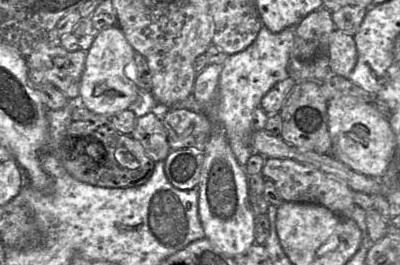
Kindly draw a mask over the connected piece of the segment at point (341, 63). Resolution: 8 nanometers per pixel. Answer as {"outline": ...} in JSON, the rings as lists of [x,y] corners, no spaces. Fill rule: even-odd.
{"outline":[[[335,29],[329,37],[327,54],[332,75],[349,78],[357,63],[357,48],[354,37]]]}

